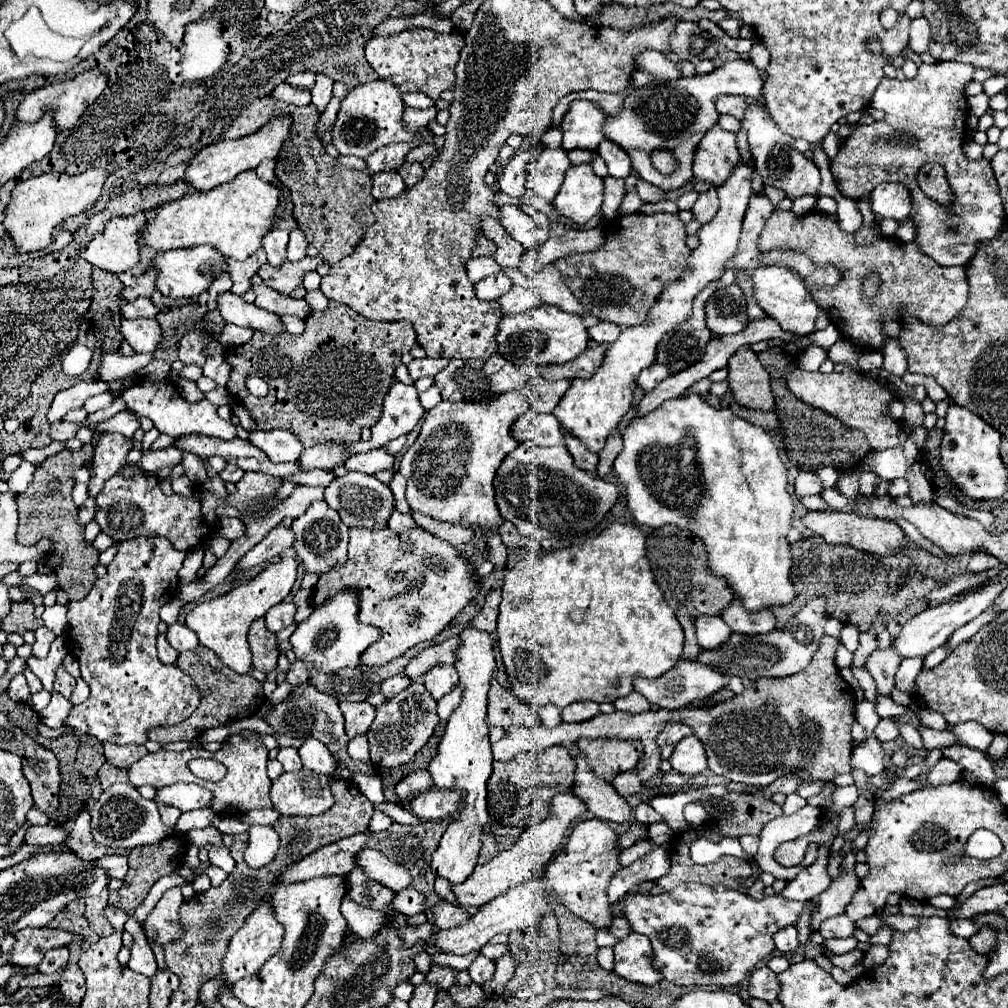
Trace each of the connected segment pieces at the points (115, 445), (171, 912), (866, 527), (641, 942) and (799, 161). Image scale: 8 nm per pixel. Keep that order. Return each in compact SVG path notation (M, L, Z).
M105 432L101 440L95 444L95 456L93 456L93 476L89 484L89 496L97 496L105 484L115 472L119 472L125 464L125 458L129 454L129 448L133 448L131 438L115 432Z
M179 886L169 888L161 896L161 900L157 902L157 906L147 918L147 938L149 940L155 938L159 944L167 944L175 936L183 936L181 926L177 922L177 910L181 902L183 902L183 894Z
M807 512L803 518L803 524L813 534L825 538L829 544L849 544L853 548L859 548L877 556L897 556L905 540L905 532L895 522L879 520L879 518L863 518L849 512Z
M631 932L627 938L619 940L615 946L615 974L643 984L643 986L659 986L663 974L653 966L653 948L647 936Z
M751 102L749 114L741 122L741 130L745 130L747 136L749 136L749 146L751 146L755 170L765 180L763 184L769 184L773 188L783 190L789 200L797 200L797 198L801 198L805 194L819 196L819 186L821 186L819 168L813 164L813 160L809 160L805 154L801 154L799 150L795 150L791 146L793 138L783 134L777 128L777 124L769 118L767 112L763 112L757 104Z

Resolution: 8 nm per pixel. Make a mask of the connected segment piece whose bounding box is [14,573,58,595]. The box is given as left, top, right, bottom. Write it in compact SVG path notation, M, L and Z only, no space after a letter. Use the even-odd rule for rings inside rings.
M55 573L51 575L33 574L31 576L22 577L17 574L17 583L14 586L20 584L27 584L38 590L41 595L45 595L50 592L58 584L58 579Z

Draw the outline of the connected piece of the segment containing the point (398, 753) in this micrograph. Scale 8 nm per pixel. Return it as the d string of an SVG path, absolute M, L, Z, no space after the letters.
M411 682L405 692L389 698L377 708L377 716L367 732L371 746L371 762L377 768L393 768L407 764L431 738L435 726L439 724L437 702L431 698L427 688L421 682Z

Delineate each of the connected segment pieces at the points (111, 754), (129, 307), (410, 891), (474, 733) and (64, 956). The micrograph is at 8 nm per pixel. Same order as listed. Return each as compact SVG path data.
M113 742L105 744L105 758L109 764L127 770L133 762L137 762L141 756L147 754L145 746L119 746Z
M145 296L121 306L123 318L155 318L157 312L159 312L159 306L155 306L153 300Z
M405 888L405 892L399 892L395 896L393 904L405 916L415 916L415 914L427 912L427 898L421 896L415 888Z
M473 626L463 628L461 644L455 650L457 656L455 668L459 674L459 682L463 686L463 698L447 722L445 734L437 748L437 756L429 764L429 774L433 778L435 788L463 792L459 814L447 826L439 842L439 848L433 852L431 860L433 872L445 876L451 884L465 882L473 872L473 868L477 866L477 858L481 852L481 834L485 824L489 822L485 786L493 772L493 756L491 756L489 724L487 724L487 694L491 688L491 678L497 672L493 642L495 638L489 632L477 630Z
M53 948L45 954L43 962L37 966L37 972L41 974L55 974L57 970L61 970L69 960L69 950L67 948Z

